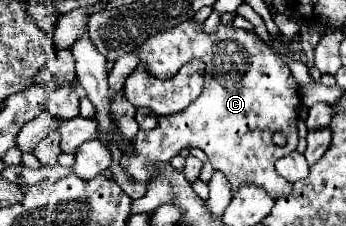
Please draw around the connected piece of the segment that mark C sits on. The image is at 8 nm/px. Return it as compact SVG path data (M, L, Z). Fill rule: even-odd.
M187 20L181 26L169 28L167 32L159 32L159 34L147 38L145 44L141 48L137 48L137 54L141 60L139 64L147 66L159 78L175 76L179 72L179 68L193 58L203 60L207 68L205 68L203 94L195 102L191 102L189 108L159 118L159 126L149 132L145 132L145 130L137 132L135 148L139 148L139 156L135 156L131 160L127 160L127 158L121 160L121 166L129 172L129 176L133 180L147 182L147 176L149 176L147 164L169 162L183 148L199 146L201 150L205 150L205 154L209 156L215 170L227 172L233 192L235 192L235 188L239 188L239 184L245 184L245 182L263 184L263 188L267 188L267 192L271 192L271 196L275 196L275 198L291 192L291 182L287 182L285 178L281 178L277 174L275 160L279 160L281 156L285 156L297 148L299 136L297 136L295 124L297 124L297 106L299 106L299 86L297 86L289 66L265 40L261 40L255 32L237 30L231 26L221 26L217 32L205 34L201 30L201 24ZM277 132L281 132L287 138L285 146L277 146L273 142L273 134L277 134Z

